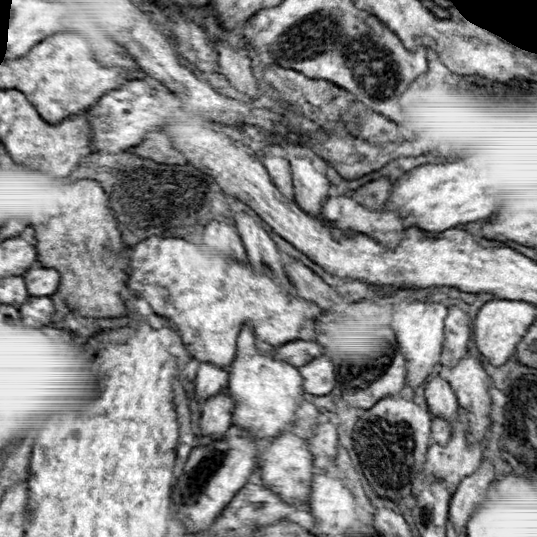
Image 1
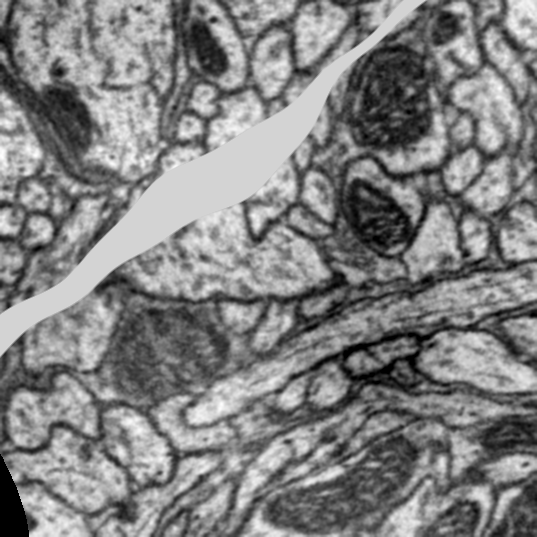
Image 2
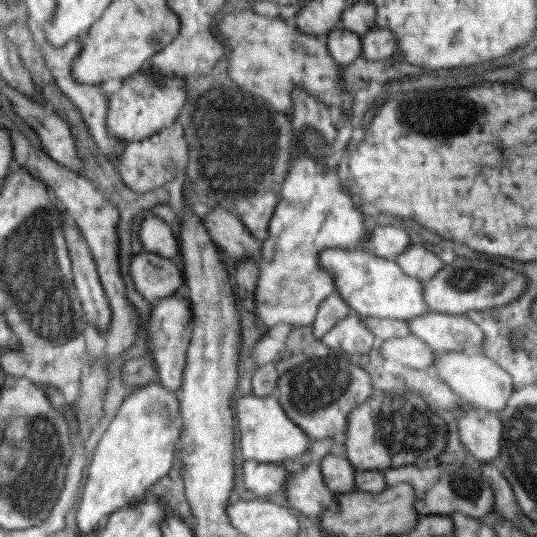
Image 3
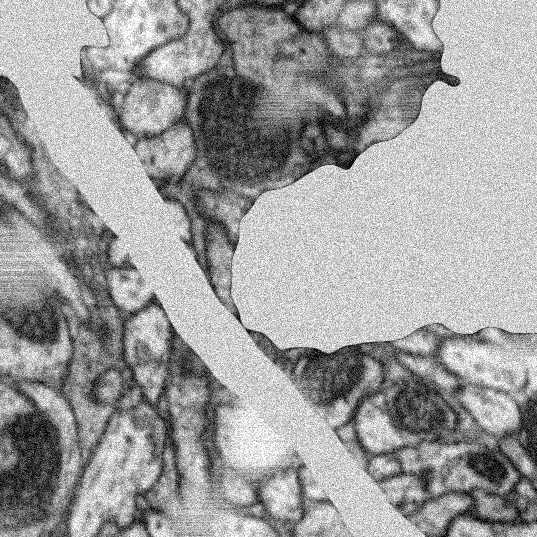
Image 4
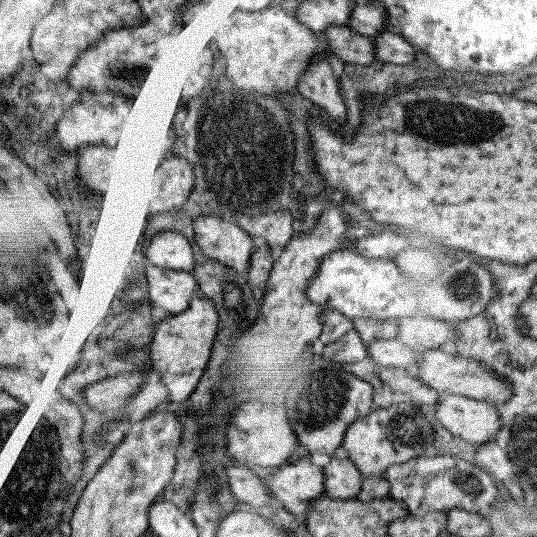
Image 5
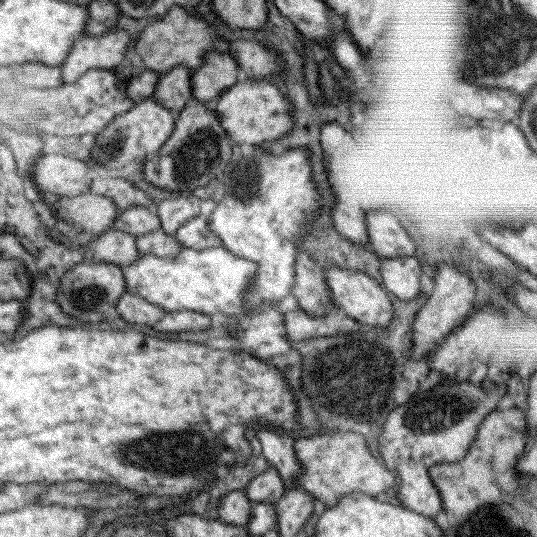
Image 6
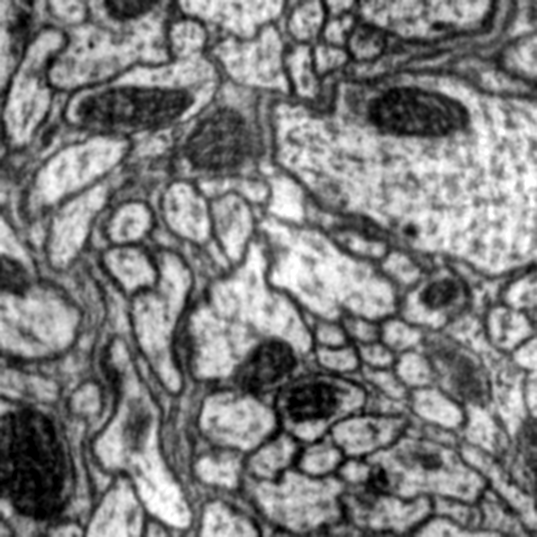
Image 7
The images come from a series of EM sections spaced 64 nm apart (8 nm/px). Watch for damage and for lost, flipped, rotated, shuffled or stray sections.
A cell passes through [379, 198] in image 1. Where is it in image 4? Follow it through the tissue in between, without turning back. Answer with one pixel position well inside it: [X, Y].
[111, 388]

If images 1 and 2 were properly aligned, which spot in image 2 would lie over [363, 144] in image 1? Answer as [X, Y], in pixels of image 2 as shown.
[382, 407]

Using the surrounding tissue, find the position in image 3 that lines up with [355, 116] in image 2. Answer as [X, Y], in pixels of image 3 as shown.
[410, 391]

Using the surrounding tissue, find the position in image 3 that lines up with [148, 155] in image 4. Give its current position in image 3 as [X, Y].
[128, 169]

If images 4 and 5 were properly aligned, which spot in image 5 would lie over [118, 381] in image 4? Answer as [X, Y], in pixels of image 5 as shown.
[141, 382]

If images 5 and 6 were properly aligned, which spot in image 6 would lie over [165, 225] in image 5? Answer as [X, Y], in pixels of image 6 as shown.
[411, 302]

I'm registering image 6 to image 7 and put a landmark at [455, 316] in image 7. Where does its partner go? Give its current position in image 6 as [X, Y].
[74, 278]

